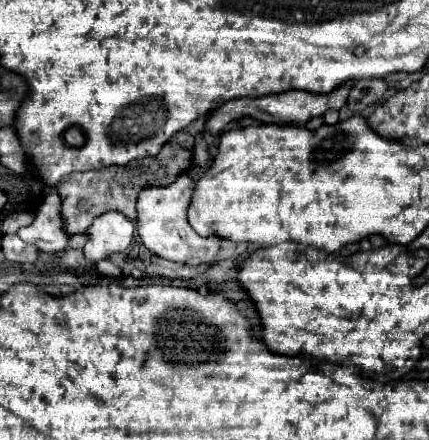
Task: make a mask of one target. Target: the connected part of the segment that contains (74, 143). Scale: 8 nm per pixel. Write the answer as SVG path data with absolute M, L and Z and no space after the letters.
M72 127L72 129L66 131L64 141L66 141L66 145L70 145L70 147L80 147L80 145L84 145L84 133L82 133L80 129Z

